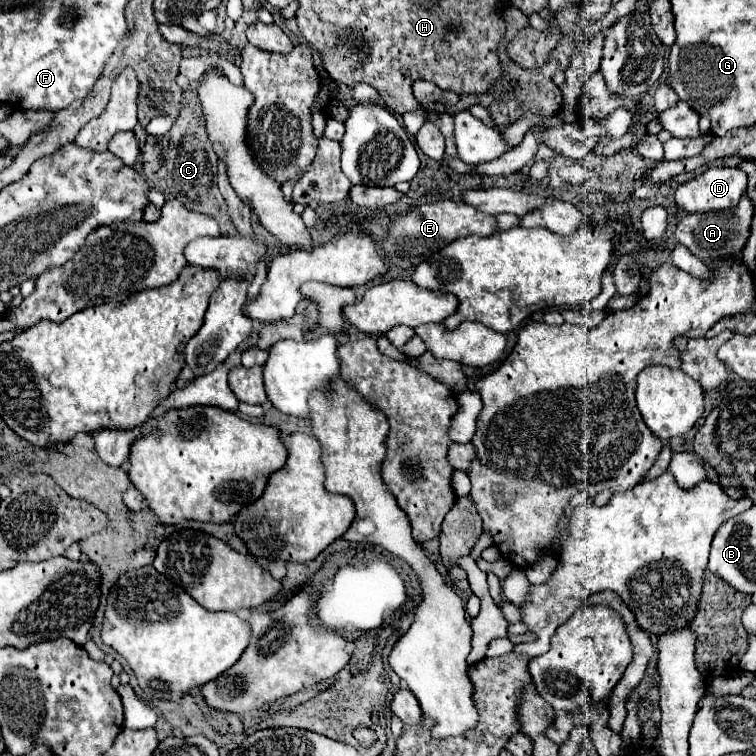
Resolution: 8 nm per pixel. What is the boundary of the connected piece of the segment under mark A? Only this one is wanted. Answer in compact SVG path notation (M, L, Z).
M745 193L739 199L739 205L735 209L727 209L723 213L691 213L691 215L685 215L677 225L675 237L681 245L685 245L695 257L699 257L705 263L709 263L709 261L717 263L719 257L723 257L723 261L731 261L731 257L741 255L741 251L747 243L751 217L753 217L753 205Z

